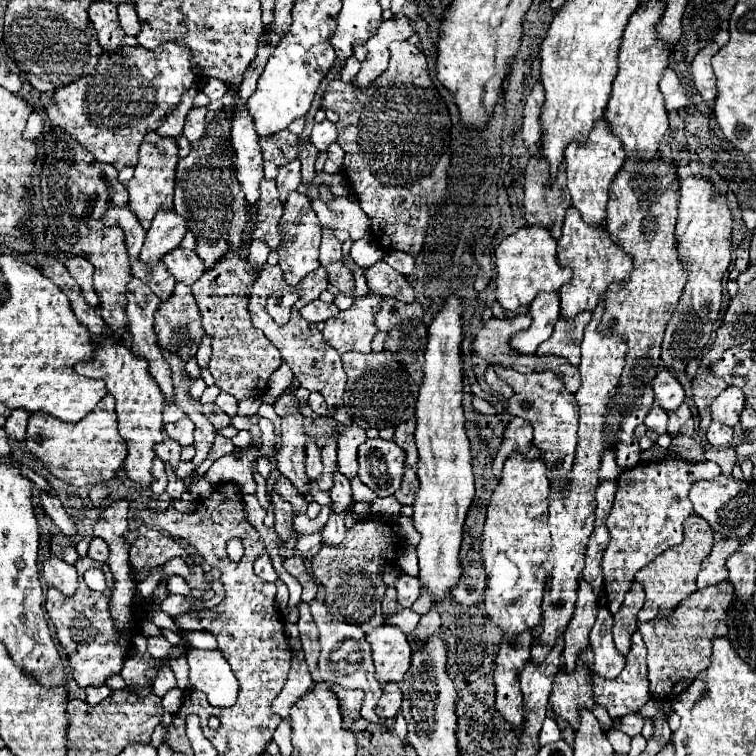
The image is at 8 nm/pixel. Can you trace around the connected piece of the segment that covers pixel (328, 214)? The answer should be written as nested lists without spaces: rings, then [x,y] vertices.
[[[332,195],[330,201],[324,201],[322,197],[318,197],[316,201],[312,201],[312,207],[322,227],[346,229],[354,241],[364,239],[370,233],[370,219],[354,197]]]

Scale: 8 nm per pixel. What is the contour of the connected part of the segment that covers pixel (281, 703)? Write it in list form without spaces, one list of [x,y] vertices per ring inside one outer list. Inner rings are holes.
[[[296,651],[284,689],[278,695],[278,699],[274,699],[274,711],[278,711],[282,719],[290,717],[290,707],[310,689],[310,685],[312,685],[312,677],[304,661],[304,651]]]

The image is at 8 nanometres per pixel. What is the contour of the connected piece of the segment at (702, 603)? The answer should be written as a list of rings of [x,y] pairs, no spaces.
[[[720,581],[714,587],[698,589],[686,597],[668,617],[656,617],[648,623],[638,623],[638,631],[642,633],[648,649],[648,681],[652,699],[672,701],[672,697],[678,697],[682,691],[686,691],[698,673],[708,667],[710,639],[726,623],[726,609],[732,601],[732,593],[734,585],[730,581]]]

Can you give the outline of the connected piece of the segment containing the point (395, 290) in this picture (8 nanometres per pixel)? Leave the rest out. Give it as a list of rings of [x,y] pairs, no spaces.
[[[376,261],[366,271],[366,283],[372,293],[382,297],[392,297],[402,303],[414,303],[414,291],[404,275],[398,275],[388,263]]]

